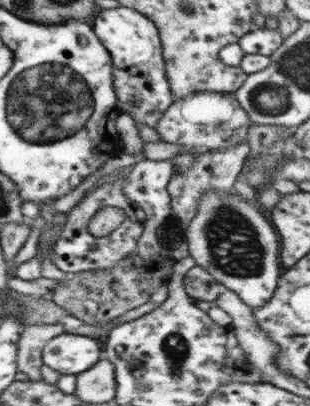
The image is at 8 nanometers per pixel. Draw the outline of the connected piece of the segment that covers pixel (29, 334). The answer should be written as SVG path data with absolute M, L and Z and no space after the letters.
M61 324L25 325L19 337L16 364L18 372L27 374L30 381L43 380L40 373L44 346L51 338L66 332Z

